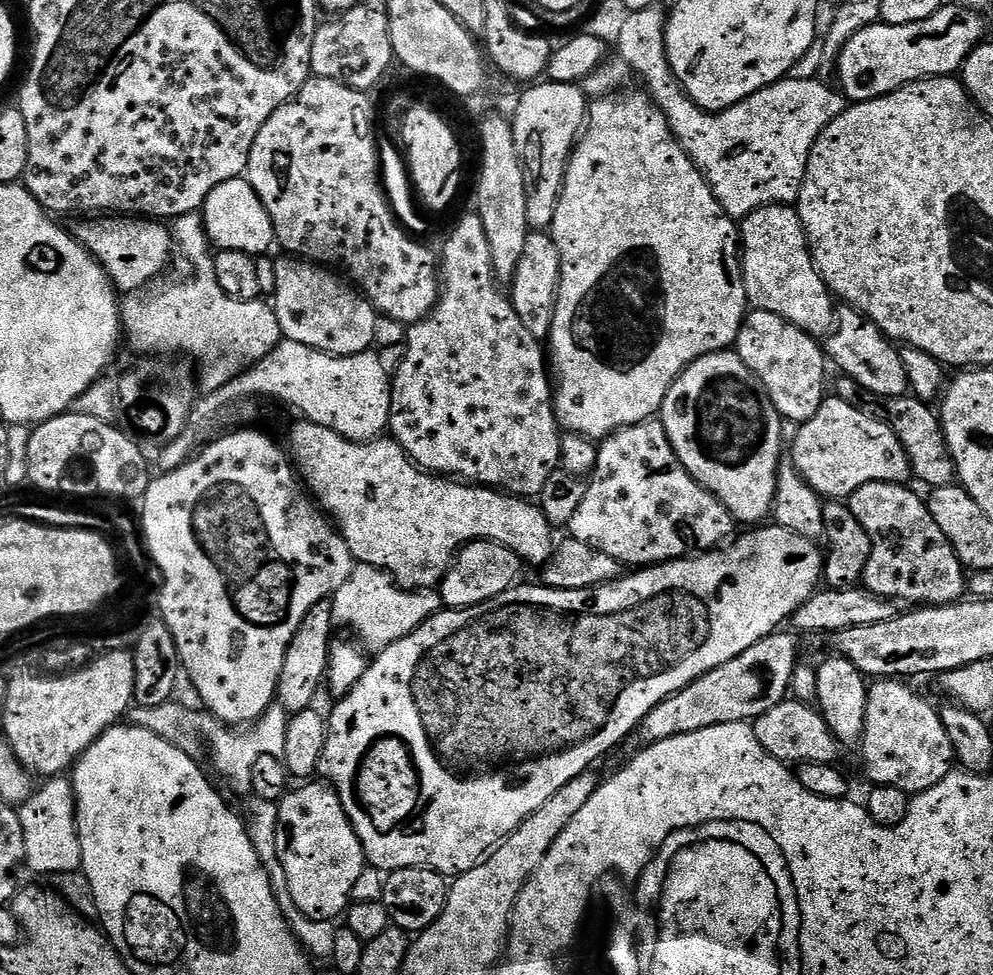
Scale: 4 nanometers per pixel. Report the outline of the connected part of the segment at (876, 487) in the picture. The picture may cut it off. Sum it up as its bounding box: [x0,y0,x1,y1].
[846,482,966,606]

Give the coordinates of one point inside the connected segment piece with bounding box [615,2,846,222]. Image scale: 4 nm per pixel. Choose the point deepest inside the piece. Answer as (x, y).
(753, 154)

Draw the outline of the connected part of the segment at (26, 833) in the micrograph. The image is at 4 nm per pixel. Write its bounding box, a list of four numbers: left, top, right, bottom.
[19,778,82,878]

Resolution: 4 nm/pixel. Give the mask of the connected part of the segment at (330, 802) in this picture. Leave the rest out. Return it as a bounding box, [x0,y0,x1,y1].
[278,782,366,921]

